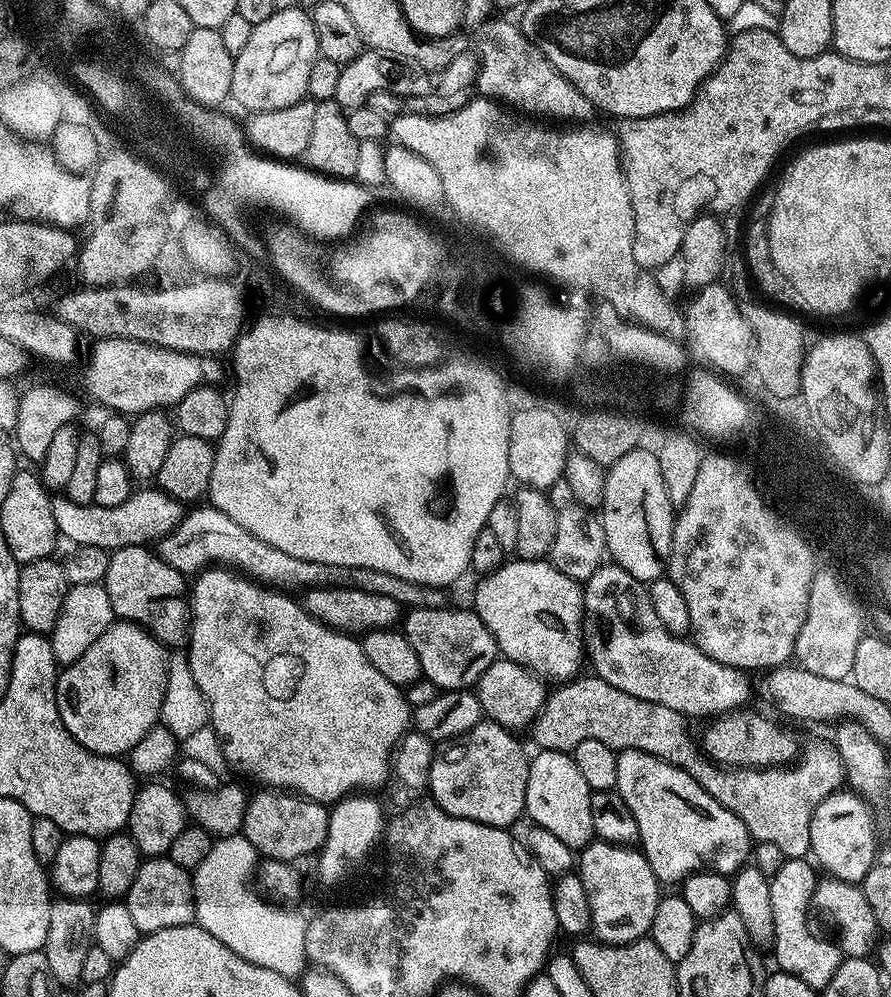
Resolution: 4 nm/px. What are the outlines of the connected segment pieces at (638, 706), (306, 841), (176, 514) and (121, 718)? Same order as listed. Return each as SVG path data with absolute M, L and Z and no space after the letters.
M595 674L581 675L571 682L559 685L557 692L547 693L540 715L531 725L532 740L537 749L545 752L567 752L578 746L578 742L586 742L586 738L595 738L598 742L606 742L606 746L617 750L637 748L659 760L670 762L698 782L714 802L726 806L746 826L749 836L756 842L774 842L778 850L782 850L785 858L804 858L810 852L810 822L814 810L831 792L841 791L845 783L844 764L836 753L835 747L816 748L802 764L784 766L769 770L727 770L717 766L711 760L698 754L698 746L688 737L689 721L680 712L670 710L670 706L658 706L658 702L646 702L646 698L634 698L634 694L626 694L626 690L618 690L610 686L601 676Z
M287 790L264 791L268 792L253 791L246 806L242 834L250 846L264 860L295 862L311 852L312 855L319 853L328 837L329 809L317 800L308 800Z
M157 488L137 489L126 502L108 507L97 504L78 504L66 494L52 496L51 510L57 533L80 547L97 546L109 552L130 545L147 545L150 539L159 539L180 524L184 515L183 505Z
M113 622L78 662L67 665L56 677L56 705L64 728L70 730L72 737L94 754L127 757L132 748L146 737L147 732L160 724L167 673L168 652L165 645L157 642L137 624Z

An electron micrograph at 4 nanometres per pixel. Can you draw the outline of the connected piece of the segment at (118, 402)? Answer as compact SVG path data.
M126 338L97 339L93 344L96 345L84 368L84 388L113 413L139 414L167 409L201 384L215 385L220 376L217 361L211 356L170 352L165 348L155 348L153 344Z

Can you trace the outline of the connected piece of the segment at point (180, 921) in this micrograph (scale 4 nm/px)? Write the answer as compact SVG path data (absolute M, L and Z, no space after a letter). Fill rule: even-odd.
M148 858L141 863L138 874L134 874L134 882L130 882L126 903L134 918L134 926L138 926L141 934L177 928L193 923L196 919L196 903L189 869L178 866L167 858Z

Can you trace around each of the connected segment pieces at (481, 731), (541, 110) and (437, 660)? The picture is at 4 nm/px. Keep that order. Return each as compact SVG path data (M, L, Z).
M481 722L475 724L465 736L459 737L455 742L449 743L448 748L437 755L436 761L432 763L432 769L430 770L430 778L428 779L427 791L432 792L431 799L435 802L440 809L446 814L450 814L454 818L466 818L467 820L473 820L479 824L485 824L486 826L494 826L495 828L511 829L512 823L515 822L519 816L525 815L524 811L524 799L526 798L526 778L528 777L528 766L530 763L529 753L524 753L524 748L515 740L513 733L509 729L504 728L501 724L493 724L491 722Z
M493 18L492 28L484 28L484 32L474 32L474 48L479 51L484 48L483 54L478 56L480 69L476 72L475 87L480 88L479 95L484 98L491 98L497 102L503 102L521 113L532 118L548 118L553 116L556 122L584 122L591 112L594 112L594 105L585 98L582 90L578 90L566 79L558 69L542 54L542 50L530 38L526 38L524 31L520 29L519 23L508 18Z
M441 606L439 608L411 609L403 617L402 631L404 637L410 642L410 646L414 646L414 654L418 654L418 662L422 662L423 679L436 684L440 690L453 688L468 690L480 681L482 674L486 674L486 670L498 658L496 639L494 634L490 634L490 630L486 630L482 618L478 618L475 611L450 612L447 608Z

